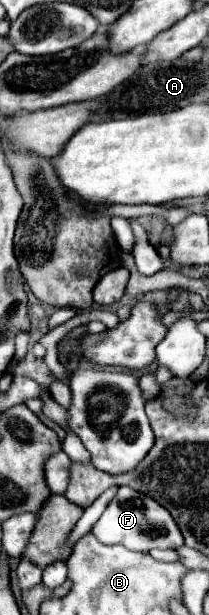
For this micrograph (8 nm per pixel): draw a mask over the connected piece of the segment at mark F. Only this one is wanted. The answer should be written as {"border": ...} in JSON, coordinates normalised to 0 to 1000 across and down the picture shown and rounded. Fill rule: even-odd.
{"border":[[[574,792],[565,802],[517,818],[488,841],[450,850],[440,867],[469,873],[469,880],[507,886],[593,886],[622,896],[718,896],[718,893],[861,893],[880,886],[871,867],[813,834],[737,818],[708,805],[651,802],[622,792]]]}

